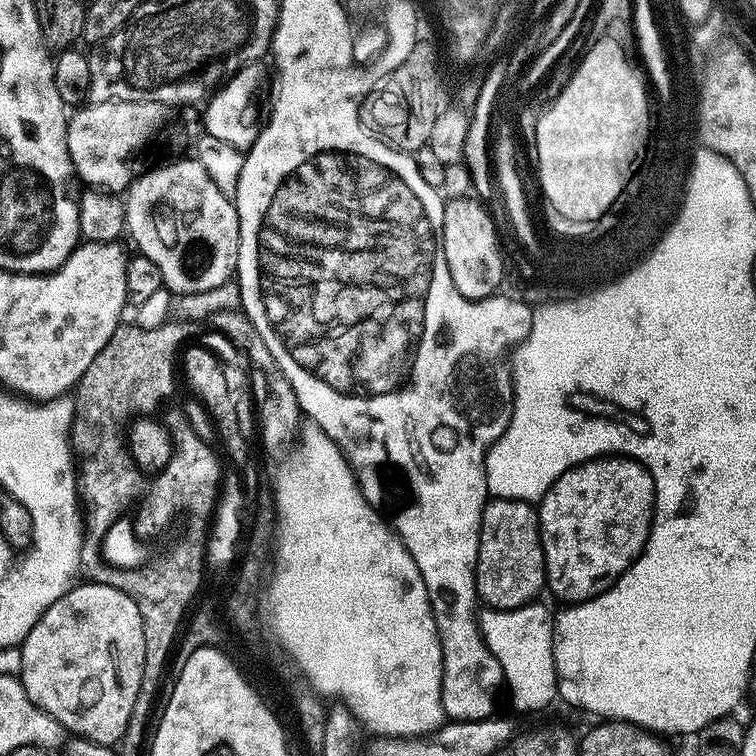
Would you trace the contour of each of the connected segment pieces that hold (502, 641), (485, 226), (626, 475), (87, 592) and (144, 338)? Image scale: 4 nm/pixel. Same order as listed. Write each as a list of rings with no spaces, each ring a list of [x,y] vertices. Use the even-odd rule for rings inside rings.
[[[541,602],[527,604],[525,608],[498,610],[488,608],[482,616],[488,649],[496,655],[502,666],[506,692],[512,695],[512,704],[520,712],[540,712],[548,708],[558,696],[554,646],[552,645],[553,613]]]
[[[476,203],[474,210],[466,210],[463,214],[445,213],[442,222],[444,235],[444,253],[446,266],[450,266],[450,278],[454,278],[454,286],[458,286],[458,294],[472,300],[476,296],[484,296],[484,292],[492,292],[492,284],[500,280],[502,254],[495,222],[483,203]]]
[[[601,456],[598,460],[587,460],[585,464],[574,466],[566,470],[546,490],[546,494],[538,502],[538,511],[540,513],[540,537],[544,547],[544,579],[546,581],[547,591],[553,592],[558,599],[564,600],[569,605],[580,604],[584,600],[593,600],[598,594],[602,594],[621,576],[631,564],[643,553],[648,535],[652,529],[652,514],[656,510],[656,487],[652,481],[652,475],[648,473],[647,468],[636,460],[626,456]]]
[[[77,583],[69,587],[68,593],[58,598],[54,606],[44,611],[42,618],[38,618],[34,630],[30,630],[23,644],[19,645],[19,649],[22,654],[22,666],[18,677],[20,685],[38,707],[46,710],[46,714],[53,716],[64,727],[65,733],[95,744],[119,745],[120,739],[126,734],[126,726],[130,722],[130,714],[134,710],[138,690],[142,686],[146,662],[142,614],[139,613],[138,606],[132,598],[112,585]],[[88,636],[93,636],[96,640],[104,640],[108,648],[114,647],[115,644],[120,648],[136,648],[136,653],[133,654],[132,661],[127,664],[120,657],[119,650],[112,648],[108,652],[108,660],[96,660],[92,664],[91,658],[80,649],[87,646]]]
[[[174,320],[156,329],[142,329],[135,322],[121,323],[110,342],[98,350],[98,358],[86,366],[86,374],[82,374],[77,382],[72,400],[74,415],[70,443],[77,457],[92,454],[92,440],[121,434],[120,420],[127,421],[136,416],[132,408],[141,408],[144,414],[152,414],[157,411],[152,404],[160,408],[156,402],[160,402],[160,396],[168,401],[175,397],[178,357],[195,337],[197,325]]]

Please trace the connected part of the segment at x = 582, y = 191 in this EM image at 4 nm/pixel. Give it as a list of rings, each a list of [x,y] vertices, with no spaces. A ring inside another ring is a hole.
[[[609,34],[603,36],[600,41],[589,43],[587,45],[588,53],[580,60],[580,65],[576,68],[576,73],[569,78],[565,84],[564,90],[559,94],[556,101],[545,110],[534,124],[534,141],[540,146],[540,154],[535,158],[535,171],[540,172],[540,189],[542,196],[552,196],[552,200],[556,200],[556,208],[560,208],[560,212],[568,212],[568,216],[580,216],[580,220],[584,220],[584,216],[596,216],[596,212],[604,212],[604,208],[608,205],[608,200],[612,200],[612,196],[616,196],[616,192],[620,192],[620,184],[624,184],[624,176],[628,176],[628,160],[632,160],[636,148],[640,148],[640,140],[644,140],[644,123],[650,119],[648,113],[648,92],[644,89],[646,86],[645,77],[642,75],[641,69],[628,61],[628,56],[624,53],[624,48],[614,38],[615,35]]]

